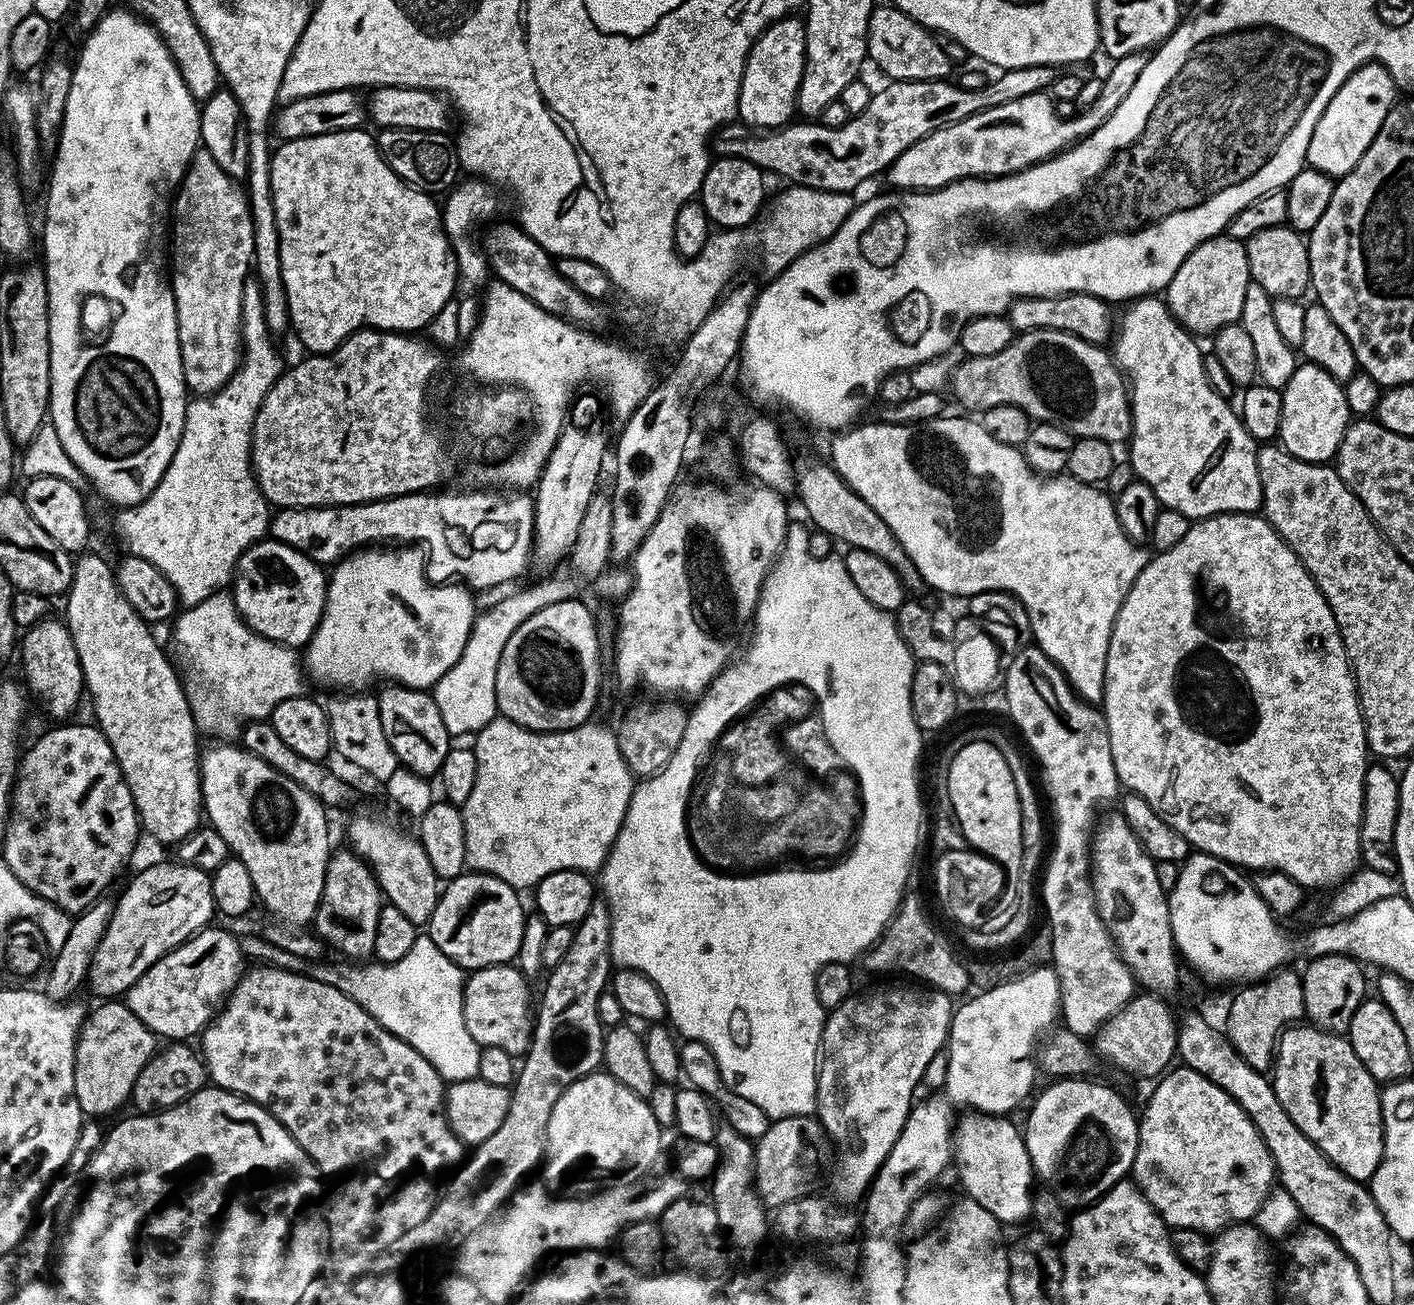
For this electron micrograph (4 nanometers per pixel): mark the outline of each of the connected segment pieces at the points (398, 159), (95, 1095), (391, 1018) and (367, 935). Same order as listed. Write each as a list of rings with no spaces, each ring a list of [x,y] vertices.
[[[385,128],[376,136],[376,145],[379,146],[382,158],[388,163],[390,170],[394,170],[394,174],[398,174],[407,184],[422,192],[447,193],[461,175],[462,169],[460,160],[456,157],[453,137],[444,132]]]
[[[100,1002],[96,1009],[87,1013],[85,1022],[77,1038],[76,1065],[74,1066],[74,1094],[78,1094],[78,1106],[85,1117],[102,1118],[116,1112],[129,1103],[134,1090],[135,1079],[158,1051],[158,1037],[130,1010],[124,1002]]]
[[[254,934],[241,935],[238,942],[243,957],[250,956],[256,959],[253,961],[268,963],[288,972],[304,973],[315,981],[334,986],[348,998],[353,998],[354,1002],[370,1013],[384,1029],[390,1030],[396,1037],[402,1038],[418,1050],[446,1082],[456,1083],[477,1077],[482,1046],[471,1037],[466,1028],[465,973],[434,945],[427,934],[417,935],[409,953],[398,962],[368,962],[372,964],[366,966],[346,960],[308,962],[302,955]]]
[[[345,850],[345,852],[333,851],[328,857],[328,869],[324,879],[324,893],[320,899],[320,905],[316,911],[314,929],[332,948],[337,948],[341,952],[341,957],[349,961],[356,962],[359,956],[372,956],[374,950],[374,930],[378,926],[378,914],[382,907],[382,893],[380,884],[376,880],[375,874],[369,868],[367,860],[361,860],[355,852]]]

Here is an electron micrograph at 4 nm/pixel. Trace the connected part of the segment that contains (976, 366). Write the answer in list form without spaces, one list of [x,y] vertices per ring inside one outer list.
[[[1024,332],[996,355],[963,359],[950,378],[950,388],[957,400],[974,412],[1014,405],[1033,421],[1058,425],[1077,439],[1098,438],[1118,446],[1132,435],[1130,390],[1111,353],[1105,350],[1068,332]]]

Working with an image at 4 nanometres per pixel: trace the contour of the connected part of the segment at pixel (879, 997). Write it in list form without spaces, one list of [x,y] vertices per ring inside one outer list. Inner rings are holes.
[[[912,986],[916,988],[876,988],[873,992],[864,992],[861,996],[852,994],[848,999],[841,1002],[837,1008],[831,1009],[827,1013],[824,1021],[824,1038],[822,1041],[822,1055],[818,1061],[818,1071],[816,1073],[816,1111],[824,1132],[828,1135],[829,1141],[840,1151],[840,1157],[836,1160],[836,1193],[835,1199],[840,1202],[852,1202],[868,1192],[872,1179],[875,1178],[876,1172],[882,1166],[886,1154],[894,1146],[902,1126],[906,1122],[908,1113],[914,1107],[912,1095],[916,1092],[916,1087],[920,1084],[920,1079],[924,1076],[924,1071],[932,1064],[932,1059],[936,1055],[941,1055],[942,1049],[948,1042],[948,1031],[952,1025],[952,1013],[954,1011],[953,997],[947,992],[939,992],[938,989],[931,986]]]

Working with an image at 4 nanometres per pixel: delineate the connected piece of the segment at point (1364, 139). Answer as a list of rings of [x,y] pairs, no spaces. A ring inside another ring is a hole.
[[[1373,62],[1354,70],[1354,74],[1350,74],[1350,78],[1338,86],[1338,94],[1330,98],[1326,110],[1322,110],[1322,118],[1318,118],[1318,126],[1314,126],[1314,134],[1310,134],[1307,167],[1317,168],[1322,174],[1333,178],[1345,176],[1354,170],[1354,166],[1358,166],[1358,158],[1366,154],[1382,122],[1386,122],[1386,114],[1390,114],[1397,100],[1396,83],[1382,65]]]

